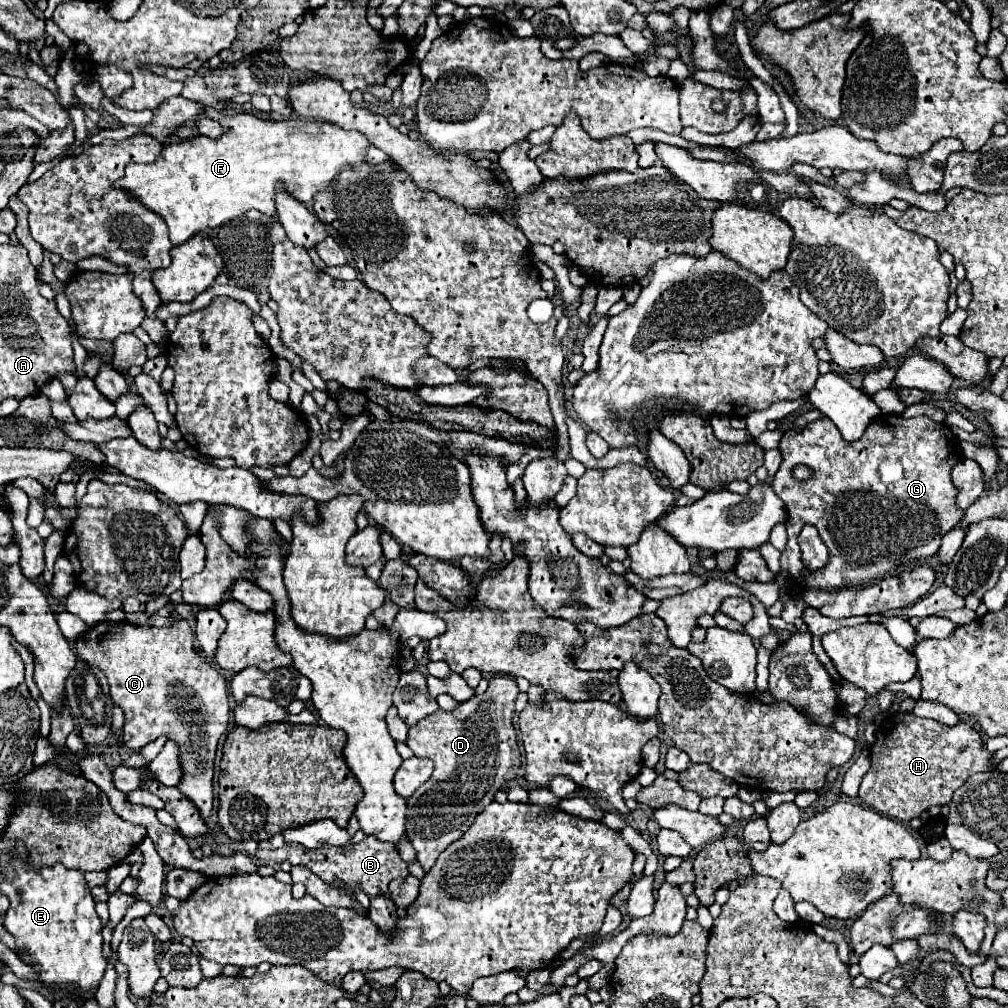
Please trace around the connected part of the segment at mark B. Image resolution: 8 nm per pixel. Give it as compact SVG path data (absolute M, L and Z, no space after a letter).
M370 835L364 837L360 843L352 843L352 845L346 845L346 847L322 845L320 849L306 849L298 843L286 843L278 851L274 851L274 861L280 863L284 859L288 859L292 865L310 867L328 885L336 883L342 889L350 889L350 891L354 891L354 887L360 885L362 891L370 899L374 899L378 895L390 897L388 883L396 877L406 877L408 875L408 865L400 859L398 849L394 849L392 845L386 845L386 843L382 843L382 841L378 841L376 837L370 837Z

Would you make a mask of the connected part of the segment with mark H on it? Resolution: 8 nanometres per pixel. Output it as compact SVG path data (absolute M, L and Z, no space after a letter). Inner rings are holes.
M894 713L886 715L884 721L876 729L876 741L870 747L870 769L862 777L858 797L874 811L908 823L916 817L920 817L922 811L930 809L932 805L948 805L952 799L952 793L974 773L978 771L990 771L994 767L988 767L988 749L980 737L978 731L974 731L968 723L960 721L956 727L946 727L934 719L922 719L914 713Z

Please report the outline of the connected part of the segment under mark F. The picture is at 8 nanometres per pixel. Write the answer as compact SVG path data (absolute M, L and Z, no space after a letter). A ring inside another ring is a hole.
M238 113L220 117L220 123L222 127L226 127L226 133L222 133L220 137L210 139L198 135L180 143L164 143L158 161L150 165L126 165L126 175L122 177L122 181L118 181L118 185L122 185L146 207L154 209L158 215L166 219L172 245L182 245L196 233L218 227L224 221L236 219L250 209L258 209L268 217L276 215L274 199L278 181L284 183L286 193L290 193L294 199L304 203L310 209L310 213L314 213L314 195L318 191L332 193L336 189L338 173L346 165L350 167L364 165L366 151L370 147L370 141L360 131L344 131L338 125L324 121L304 121L304 119L272 121L254 117L250 113Z

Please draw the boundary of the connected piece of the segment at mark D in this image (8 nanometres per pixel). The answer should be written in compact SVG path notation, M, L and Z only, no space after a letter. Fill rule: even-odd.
M494 675L484 695L474 695L454 711L438 709L410 727L406 745L416 757L434 761L432 777L408 799L406 819L406 835L410 837L424 871L430 871L438 855L462 837L474 817L494 801L494 795L516 779L522 765L512 723L518 693L518 685L512 677Z

